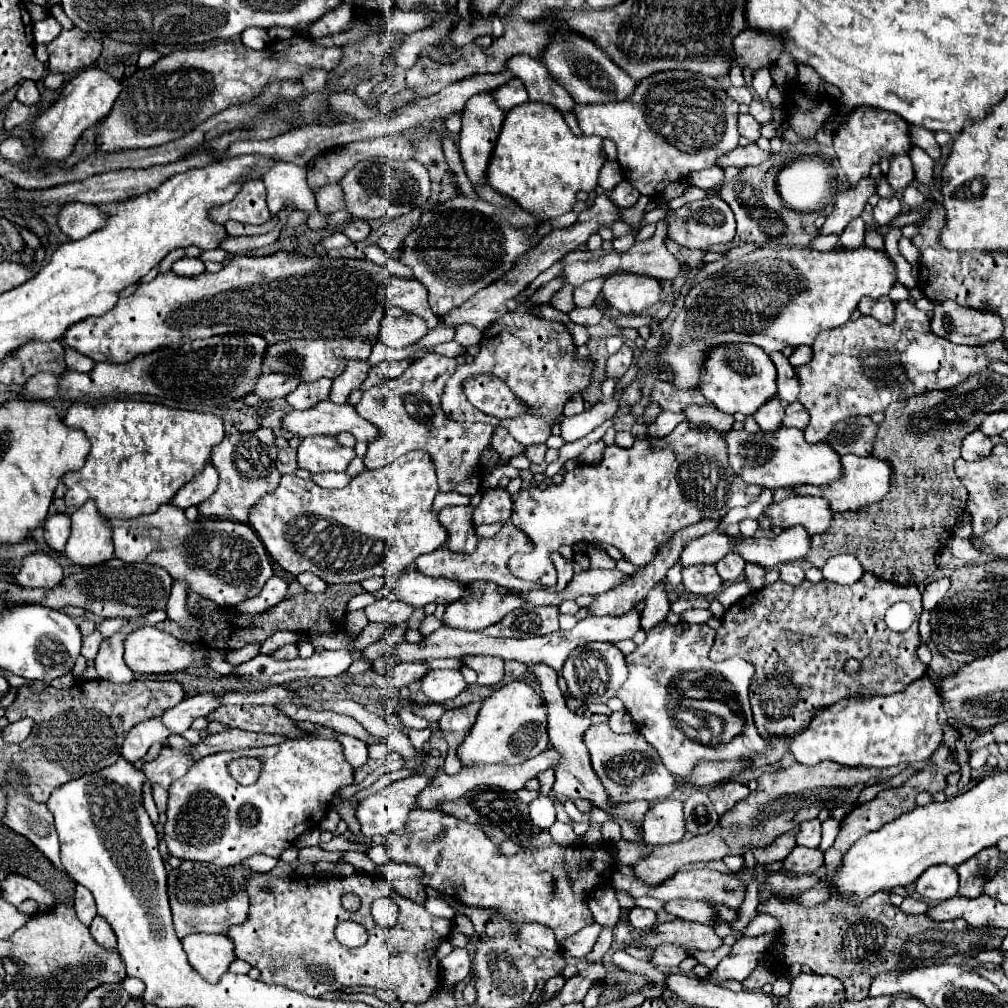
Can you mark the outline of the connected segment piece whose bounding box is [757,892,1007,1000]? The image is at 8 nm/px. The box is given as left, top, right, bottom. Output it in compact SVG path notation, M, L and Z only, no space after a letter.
M877 892L877 896L869 896L869 900L863 900L861 904L841 904L841 900L831 898L823 904L817 904L813 908L803 906L801 902L787 898L779 900L775 894L771 894L767 900L759 902L757 906L759 914L769 914L777 918L781 934L777 934L773 946L767 950L767 960L771 962L771 968L777 972L785 972L789 966L805 964L819 976L835 976L845 984L845 994L849 1000L863 1000L867 998L869 986L875 976L887 974L887 972L907 972L913 968L925 968L931 964L961 964L965 958L971 958L985 950L995 950L1001 946L1001 940L1005 938L1007 930L993 930L993 934L987 928L973 928L965 924L965 920L951 920L951 922L933 922L927 916L911 916L901 912L897 906L889 902L887 892Z

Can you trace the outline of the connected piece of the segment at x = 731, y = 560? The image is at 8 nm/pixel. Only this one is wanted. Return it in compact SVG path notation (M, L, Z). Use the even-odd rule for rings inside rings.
M729 554L729 556L721 558L715 566L717 566L719 576L721 576L725 582L735 582L735 580L739 580L741 574L743 574L745 560L741 560L741 556L733 556L733 554Z

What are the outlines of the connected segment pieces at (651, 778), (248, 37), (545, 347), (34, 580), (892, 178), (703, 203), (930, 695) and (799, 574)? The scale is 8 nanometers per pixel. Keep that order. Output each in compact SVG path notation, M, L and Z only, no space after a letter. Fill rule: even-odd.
M599 724L599 726L591 726L585 732L583 742L589 750L593 770L599 776L599 780L603 782L603 786L609 794L609 802L615 806L629 804L635 800L647 800L647 802L663 800L679 784L675 780L675 776L661 764L661 758L657 756L655 748L645 744L645 738L639 732L613 734L609 724Z
M249 28L241 34L241 42L245 46L249 46L251 50L261 50L263 46L267 46L269 34L267 34L267 30L261 30L261 28Z
M519 298L517 310L513 314L503 316L503 320L483 332L483 338L479 342L479 354L475 356L475 360L465 362L447 380L441 408L447 418L455 422L485 422L491 426L503 426L517 442L525 446L535 446L547 442L555 420L563 414L563 406L591 384L593 360L577 358L577 346L565 324L535 318L531 314L533 306L527 306L527 300L529 298ZM473 374L493 374L501 378L529 410L523 412L523 416L515 418L493 418L479 412L467 402L461 392L461 382Z
M33 552L23 558L13 578L25 588L53 588L63 580L63 568L51 554Z
M893 154L889 158L889 172L887 172L887 182L895 188L895 190L903 190L909 186L909 182L913 180L913 168L911 168L911 160L907 154Z
M703 198L693 204L685 204L683 208L671 212L667 218L669 224L669 236L673 242L677 242L683 248L695 248L695 250L709 250L715 244L727 244L735 236L735 218L731 208L719 198Z
M923 676L915 680L913 684L905 686L901 692L891 696L851 696L845 700L839 700L837 704L823 708L809 726L797 734L791 742L791 752L797 762L815 766L823 760L837 762L841 766L849 768L889 768L897 764L911 764L911 762L925 762L931 758L935 748L941 744L943 732L937 722L937 708L941 706L935 684L929 676Z
M781 564L779 566L779 574L781 574L781 580L791 584L791 586L799 586L803 580L805 580L805 572L801 566L797 564Z

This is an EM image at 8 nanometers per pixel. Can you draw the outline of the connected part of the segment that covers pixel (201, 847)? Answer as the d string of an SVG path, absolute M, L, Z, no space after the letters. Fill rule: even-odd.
M297 738L285 740L275 746L265 748L247 748L235 752L219 752L197 760L185 776L175 780L169 788L167 800L167 824L163 828L167 850L181 858L181 860L201 860L201 862L215 862L217 866L233 866L241 864L245 858L253 854L267 854L279 858L283 850L293 846L293 842L307 832L309 828L317 826L323 814L329 808L331 796L337 788L347 786L353 782L353 768L343 756L343 748L337 740L321 740L321 738ZM253 756L261 758L263 770L255 784L241 786L229 774L229 762L233 758Z

